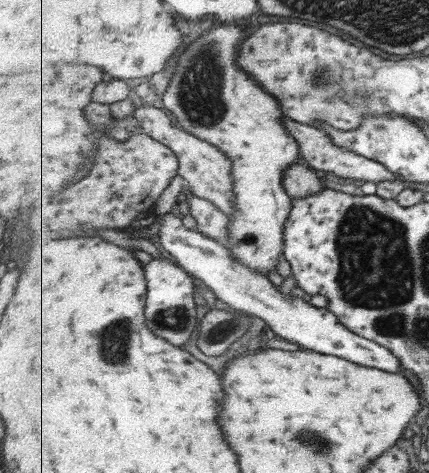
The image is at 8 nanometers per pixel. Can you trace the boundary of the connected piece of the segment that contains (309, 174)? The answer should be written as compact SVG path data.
M301 161L288 167L284 174L284 184L287 194L294 200L311 197L326 189L325 184L315 174L315 169Z

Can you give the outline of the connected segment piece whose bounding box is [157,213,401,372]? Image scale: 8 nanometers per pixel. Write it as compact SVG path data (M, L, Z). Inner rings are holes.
M169 213L158 216L157 219L161 224L157 233L159 243L177 260L180 267L192 277L201 280L222 302L235 310L262 319L280 339L295 343L303 349L347 358L349 362L361 366L371 366L387 372L401 372L401 362L391 350L351 333L328 307L319 308L313 306L310 301L303 301L303 298L282 294L273 285L272 280L253 271L249 265L241 263L225 243L209 238L198 230L187 229L182 218Z

